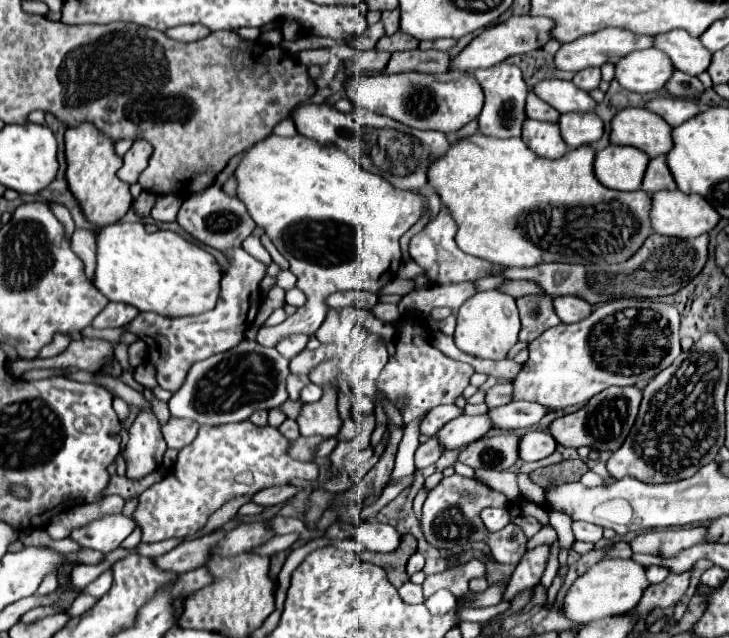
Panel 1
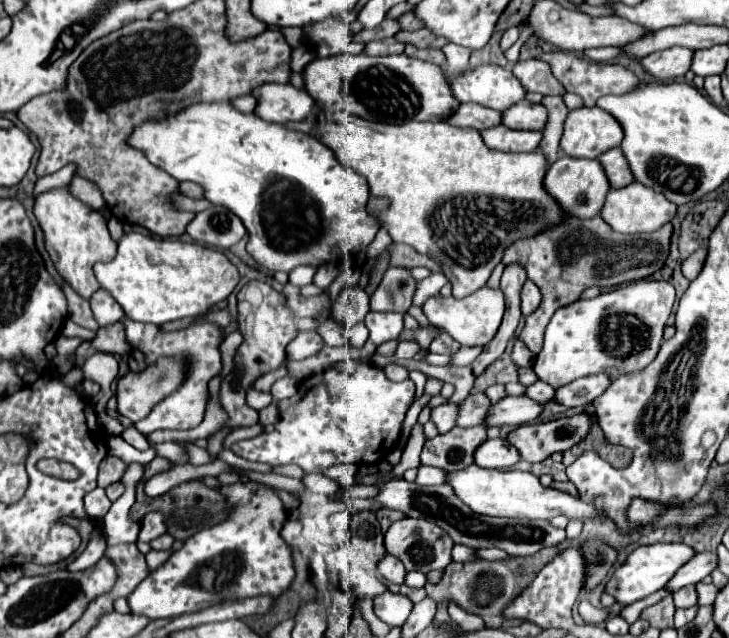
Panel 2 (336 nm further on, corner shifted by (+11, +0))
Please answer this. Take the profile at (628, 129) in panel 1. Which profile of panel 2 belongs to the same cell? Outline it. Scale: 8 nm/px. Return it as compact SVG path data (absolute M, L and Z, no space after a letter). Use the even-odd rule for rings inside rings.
M581 107L567 113L561 149L569 157L597 159L623 139L621 125L599 107Z

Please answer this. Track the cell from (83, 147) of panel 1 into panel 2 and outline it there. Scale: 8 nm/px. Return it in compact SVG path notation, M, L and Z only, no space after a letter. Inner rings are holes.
M67 187L51 189L35 199L33 215L39 221L45 237L45 249L53 261L57 273L73 287L77 295L83 299L91 299L91 295L99 289L99 281L95 279L93 265L97 261L109 261L117 253L117 243L111 239L109 229L103 217L83 205L79 199L71 197Z

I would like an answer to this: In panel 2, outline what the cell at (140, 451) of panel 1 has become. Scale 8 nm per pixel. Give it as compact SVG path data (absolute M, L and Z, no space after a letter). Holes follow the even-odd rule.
M161 359L161 363L153 365L153 367L145 367L139 373L129 371L127 375L117 379L117 411L131 419L133 423L145 419L149 415L149 411L161 403L161 399L165 399L165 395L171 395L173 391L177 391L177 387L185 381L185 371L181 371L181 363L173 363L173 359Z

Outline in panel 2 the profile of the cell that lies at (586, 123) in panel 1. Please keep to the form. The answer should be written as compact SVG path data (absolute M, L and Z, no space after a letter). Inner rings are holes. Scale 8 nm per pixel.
M521 101L509 107L507 111L503 111L501 117L503 117L503 125L509 129L541 131L547 121L547 109L543 105Z

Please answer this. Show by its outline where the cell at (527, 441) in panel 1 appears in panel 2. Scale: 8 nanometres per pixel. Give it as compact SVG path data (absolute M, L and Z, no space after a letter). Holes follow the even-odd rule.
M487 439L475 451L475 465L487 469L509 469L519 461L519 453L507 443L507 439Z

